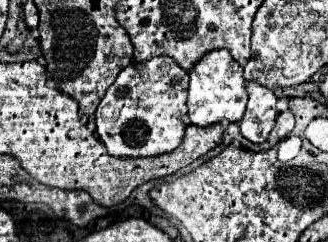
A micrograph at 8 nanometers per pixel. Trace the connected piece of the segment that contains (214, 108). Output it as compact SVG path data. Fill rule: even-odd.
M212 50L208 52L190 72L188 86L188 118L194 126L210 126L222 120L240 122L246 110L248 92L246 80L242 76L242 66L230 56L228 50Z

